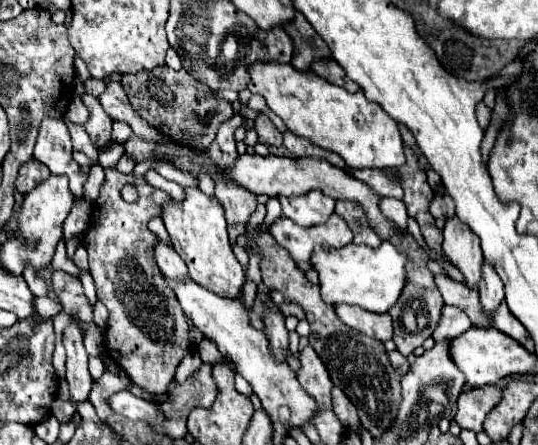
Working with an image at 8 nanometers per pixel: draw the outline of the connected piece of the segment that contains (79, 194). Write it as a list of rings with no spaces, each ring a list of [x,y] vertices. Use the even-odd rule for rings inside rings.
[[[45,118],[37,136],[33,156],[43,162],[51,174],[67,176],[71,194],[75,198],[83,198],[87,174],[71,158],[71,150],[71,136],[65,122],[59,118]]]

